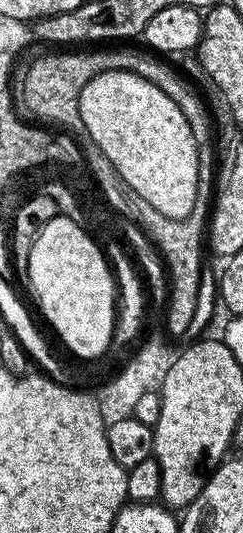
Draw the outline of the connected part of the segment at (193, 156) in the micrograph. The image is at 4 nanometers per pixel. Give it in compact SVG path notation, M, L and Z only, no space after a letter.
M100 73L92 77L92 81L88 81L80 93L80 117L92 141L96 141L104 157L112 161L116 173L120 173L120 177L128 181L128 185L132 185L132 189L136 189L136 193L140 193L140 197L144 197L152 209L173 219L183 219L194 212L198 196L198 145L192 137L188 117L180 113L180 105L176 105L176 101L172 101L164 89L152 85L152 81L144 81L144 77L136 73Z

